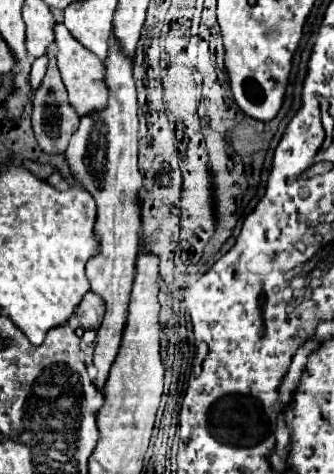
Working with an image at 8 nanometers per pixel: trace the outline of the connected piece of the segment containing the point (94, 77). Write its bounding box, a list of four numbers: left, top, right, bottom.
[55,24,107,116]

